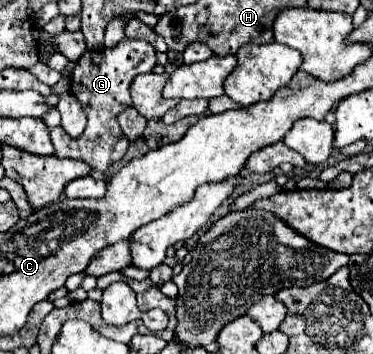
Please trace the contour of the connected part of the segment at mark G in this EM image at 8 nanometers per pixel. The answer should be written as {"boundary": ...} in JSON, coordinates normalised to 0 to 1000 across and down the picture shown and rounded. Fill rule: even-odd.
{"boundary":[[[324,113],[308,136],[233,141],[201,181],[190,203],[190,266],[212,282],[223,316],[233,322],[233,356],[217,390],[190,390],[164,356],[137,367],[137,395],[147,412],[153,446],[217,452],[233,469],[282,486],[298,463],[319,458],[346,412],[346,395],[314,350],[314,322],[351,299],[346,243],[367,209],[405,203],[421,181],[416,136],[378,113]],[[201,215],[201,220],[196,220]]]}

